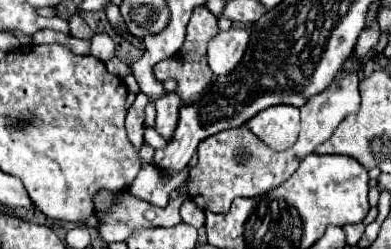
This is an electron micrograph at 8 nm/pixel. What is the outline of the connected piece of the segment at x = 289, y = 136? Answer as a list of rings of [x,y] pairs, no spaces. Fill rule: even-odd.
[[[271,106],[245,124],[257,138],[275,150],[287,150],[299,136],[299,108]]]

